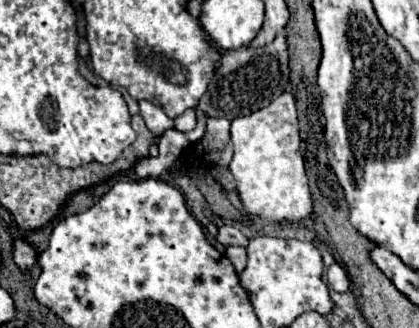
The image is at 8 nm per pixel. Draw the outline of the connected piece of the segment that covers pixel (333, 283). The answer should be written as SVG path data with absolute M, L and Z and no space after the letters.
M334 262L328 268L326 276L328 276L328 284L330 284L332 290L336 290L336 292L348 292L350 290L350 278L348 278L346 270L338 262Z

